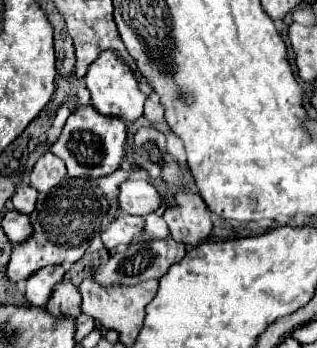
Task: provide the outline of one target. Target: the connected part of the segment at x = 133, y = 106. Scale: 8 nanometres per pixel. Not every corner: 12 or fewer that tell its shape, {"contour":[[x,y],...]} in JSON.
{"contour":[[112,50],[90,64],[84,82],[104,116],[134,122],[146,96]]}

